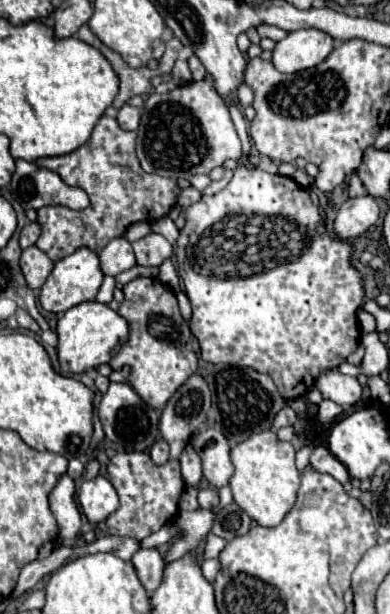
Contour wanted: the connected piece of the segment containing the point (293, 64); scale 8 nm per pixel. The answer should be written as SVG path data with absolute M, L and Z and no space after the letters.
M305 28L289 32L283 40L275 44L273 66L279 72L291 74L311 66L317 66L333 50L333 38L317 28Z

